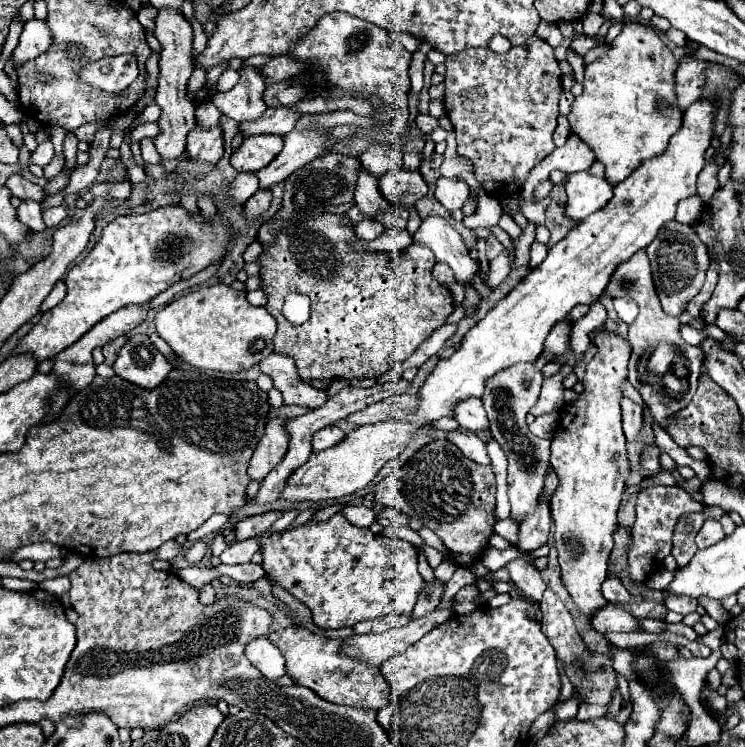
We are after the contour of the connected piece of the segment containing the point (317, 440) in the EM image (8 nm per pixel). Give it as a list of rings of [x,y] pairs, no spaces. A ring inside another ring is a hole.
[[[327,426],[327,428],[321,428],[319,432],[315,432],[315,436],[313,436],[313,452],[321,452],[321,450],[327,450],[327,448],[331,448],[331,446],[335,446],[335,444],[339,444],[341,440],[345,438],[345,434],[343,434],[343,430],[341,428],[337,428],[337,426]]]

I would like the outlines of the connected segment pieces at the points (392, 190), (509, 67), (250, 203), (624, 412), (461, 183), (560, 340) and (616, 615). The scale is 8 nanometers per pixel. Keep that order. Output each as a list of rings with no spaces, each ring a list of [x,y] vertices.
[[[393,168],[391,172],[385,172],[383,178],[379,178],[379,190],[393,204],[413,206],[413,202],[427,194],[427,184],[419,170]]]
[[[531,36],[523,46],[515,46],[507,54],[497,54],[489,48],[467,48],[447,56],[445,66],[443,106],[455,126],[457,154],[467,156],[473,162],[477,180],[491,196],[507,200],[507,196],[513,196],[521,188],[529,170],[555,150],[553,132],[559,116],[561,70],[553,48],[539,36]]]
[[[257,190],[247,202],[245,202],[245,214],[249,220],[259,218],[271,204],[271,190]]]
[[[627,396],[621,402],[621,416],[623,416],[623,432],[629,442],[639,438],[639,432],[643,430],[643,408],[629,400]]]
[[[441,176],[437,180],[437,190],[435,190],[437,200],[445,206],[445,210],[455,212],[463,208],[465,200],[469,198],[469,184],[461,178],[445,178]]]
[[[559,320],[559,324],[555,324],[555,328],[551,328],[551,336],[547,336],[543,356],[541,356],[543,364],[547,364],[553,358],[559,358],[559,356],[563,356],[563,352],[567,352],[569,332],[571,332],[571,320]]]
[[[607,604],[591,618],[591,624],[597,632],[643,632],[639,620],[623,608]]]

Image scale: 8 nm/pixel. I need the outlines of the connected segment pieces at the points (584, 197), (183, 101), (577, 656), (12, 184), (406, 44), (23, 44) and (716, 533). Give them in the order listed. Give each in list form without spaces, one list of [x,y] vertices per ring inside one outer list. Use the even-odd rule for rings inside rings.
[[[571,172],[563,184],[567,192],[567,214],[581,220],[603,208],[611,196],[613,186],[605,178],[595,178],[589,172]]]
[[[163,8],[159,10],[159,16],[157,16],[155,36],[163,46],[161,56],[159,56],[159,84],[157,84],[157,94],[155,94],[155,102],[161,106],[161,118],[159,118],[161,134],[155,138],[155,146],[161,158],[171,160],[171,158],[181,156],[181,152],[185,150],[185,138],[189,130],[193,130],[197,124],[195,104],[187,100],[187,92],[185,92],[187,80],[193,72],[193,58],[191,58],[193,30],[191,30],[191,24],[179,12]]]
[[[547,588],[543,598],[541,598],[541,610],[543,610],[543,634],[549,638],[551,646],[557,652],[557,658],[563,662],[565,672],[571,680],[571,684],[579,690],[579,694],[589,702],[589,704],[601,704],[607,706],[611,702],[611,694],[617,688],[615,682],[615,670],[611,666],[611,660],[607,656],[593,654],[585,644],[583,638],[579,636],[571,612],[565,608],[565,604]]]
[[[19,174],[11,176],[5,186],[11,190],[11,196],[15,196],[15,198],[19,198],[19,200],[43,202],[43,200],[47,198],[47,194],[45,194],[45,190],[43,190],[41,186],[37,186],[37,184],[33,184],[33,182],[25,180],[25,178],[19,176]]]
[[[399,32],[399,36],[397,36],[397,40],[403,44],[403,48],[407,48],[411,54],[419,48],[419,44],[421,44],[421,40],[419,38],[415,38],[415,36],[411,36],[411,34],[407,34],[407,32]]]
[[[29,20],[23,28],[23,34],[19,38],[19,46],[13,52],[13,62],[15,66],[37,58],[39,54],[47,52],[51,44],[51,30],[47,28],[45,20]]]
[[[705,520],[705,526],[699,530],[697,534],[697,546],[699,548],[709,548],[713,544],[717,544],[719,540],[723,540],[725,534],[723,534],[723,528],[717,520]]]

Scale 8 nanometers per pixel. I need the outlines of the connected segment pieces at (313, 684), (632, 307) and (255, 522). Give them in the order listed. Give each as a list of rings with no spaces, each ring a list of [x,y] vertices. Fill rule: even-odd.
[[[291,626],[273,632],[269,640],[281,650],[285,658],[285,672],[295,680],[295,684],[311,688],[323,700],[371,710],[379,710],[389,703],[390,687],[381,670],[377,666],[359,664],[359,660],[351,660],[351,656],[343,656],[341,638],[321,636],[307,630],[305,626]]]
[[[629,296],[613,298],[613,306],[615,306],[615,312],[619,314],[619,318],[623,322],[627,322],[627,324],[631,324],[637,318],[637,314],[639,314],[639,306]]]
[[[265,512],[265,514],[243,518],[235,528],[235,538],[237,540],[249,540],[249,538],[253,538],[257,534],[263,534],[281,516],[283,516],[283,512]]]

